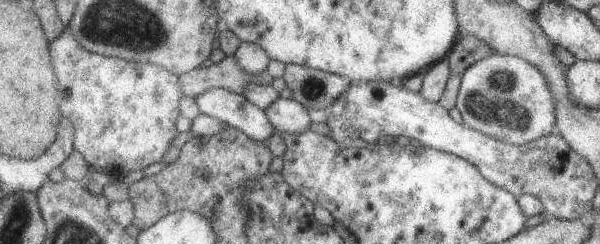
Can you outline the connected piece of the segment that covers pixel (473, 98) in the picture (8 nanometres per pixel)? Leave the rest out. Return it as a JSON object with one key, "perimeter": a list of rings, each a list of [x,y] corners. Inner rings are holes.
{"perimeter":[[[489,54],[464,69],[454,106],[467,127],[514,146],[546,136],[555,123],[546,79],[528,61],[515,56]]]}

